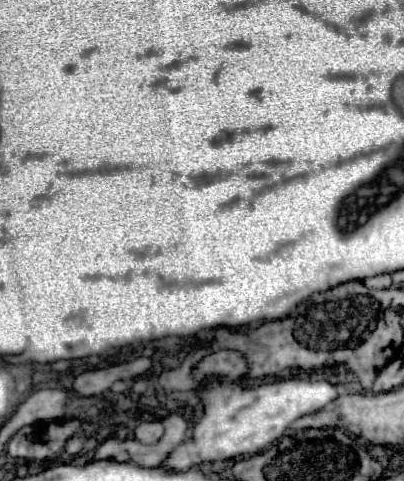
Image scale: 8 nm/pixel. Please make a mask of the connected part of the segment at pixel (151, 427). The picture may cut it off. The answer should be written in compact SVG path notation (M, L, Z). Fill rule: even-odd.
M154 419L154 421L142 421L136 427L136 439L144 441L144 443L158 441L162 437L162 433L164 433L164 429L162 429L162 423L158 419Z

